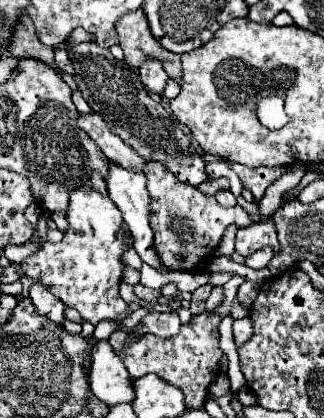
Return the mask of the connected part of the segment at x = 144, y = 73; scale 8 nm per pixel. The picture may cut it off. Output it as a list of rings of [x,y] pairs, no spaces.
[[[147,61],[139,67],[139,75],[143,85],[149,89],[149,93],[157,93],[161,95],[167,83],[167,73],[163,71],[163,65],[159,61]]]

